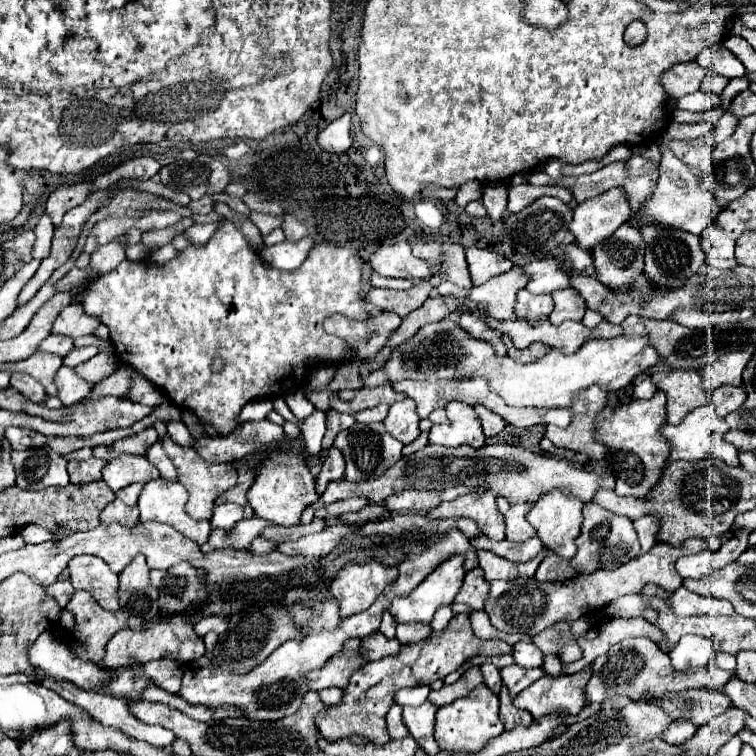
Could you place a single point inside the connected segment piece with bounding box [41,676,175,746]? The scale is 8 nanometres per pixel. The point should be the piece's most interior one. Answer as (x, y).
(111, 712)

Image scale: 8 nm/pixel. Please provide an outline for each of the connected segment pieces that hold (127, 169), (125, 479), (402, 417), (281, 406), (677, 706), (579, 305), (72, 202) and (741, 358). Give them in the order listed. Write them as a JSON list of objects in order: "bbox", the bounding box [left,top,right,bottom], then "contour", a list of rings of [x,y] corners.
[{"bbox":[119,156,163,180],"contour":[[[143,156],[143,158],[133,158],[127,160],[119,166],[119,178],[139,178],[139,180],[149,180],[155,174],[159,174],[163,166],[151,158],[151,156]]]},{"bbox":[103,456,159,492],"contour":[[[119,456],[103,468],[105,484],[117,492],[135,482],[149,482],[159,476],[159,470],[145,456]]]},{"bbox":[383,398,421,444],"contour":[[[411,398],[391,404],[389,414],[383,420],[383,424],[385,424],[387,432],[403,444],[411,444],[421,434],[419,432],[419,414],[417,414],[415,402]]]},{"bbox":[273,396,301,428],"contour":[[[281,396],[273,400],[273,408],[275,408],[275,410],[277,410],[277,412],[279,412],[279,414],[281,414],[281,416],[287,420],[287,422],[293,422],[295,426],[299,426],[299,428],[301,428],[301,422],[299,422],[299,420],[293,416],[293,412],[289,410],[289,406],[285,404],[285,400],[283,400]]]},{"bbox":[649,690,731,726],"contour":[[[691,690],[691,692],[677,692],[671,696],[665,696],[663,700],[649,700],[657,706],[661,706],[665,712],[671,712],[675,720],[683,718],[697,726],[703,726],[705,722],[713,720],[715,716],[723,714],[727,708],[731,708],[731,698],[723,692],[715,690]]]},{"bbox":[549,288,585,324],"contour":[[[563,288],[551,294],[555,300],[555,310],[549,316],[551,324],[561,324],[565,320],[575,320],[581,322],[585,316],[585,300],[573,290],[573,288]]]},{"bbox":[47,182,99,226],"contour":[[[83,182],[83,184],[77,184],[77,186],[63,186],[63,188],[57,188],[55,192],[51,192],[49,200],[47,200],[47,214],[51,216],[53,224],[59,226],[63,216],[79,206],[81,202],[85,202],[85,198],[89,194],[93,194],[95,190],[99,190],[93,182]]]},{"bbox":[703,350,751,392],"contour":[[[741,350],[741,352],[729,352],[727,356],[721,356],[719,362],[709,364],[703,370],[703,386],[711,392],[719,386],[731,384],[731,386],[741,386],[743,384],[743,368],[747,366],[747,360],[751,358],[751,352]]]}]

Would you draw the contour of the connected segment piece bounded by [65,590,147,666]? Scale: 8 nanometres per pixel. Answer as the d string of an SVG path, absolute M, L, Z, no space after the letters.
M77 590L73 594L73 598L69 600L69 604L65 606L65 610L69 610L73 616L75 616L75 630L71 632L71 648L75 648L75 652L79 652L79 656L87 656L87 660L91 660L92 663L101 666L105 655L105 644L107 640L111 640L111 636L123 628L143 628L147 624L145 618L139 618L139 616L131 616L123 610L119 612L107 612L103 610L97 600L87 592L87 590Z

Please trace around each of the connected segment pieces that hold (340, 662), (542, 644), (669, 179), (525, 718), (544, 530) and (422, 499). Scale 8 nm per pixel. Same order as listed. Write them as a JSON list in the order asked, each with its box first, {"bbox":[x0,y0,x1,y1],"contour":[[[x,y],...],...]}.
[{"bbox":[311,638,367,690],"contour":[[[357,638],[349,640],[343,646],[343,652],[327,660],[325,668],[321,668],[319,672],[315,672],[315,676],[311,676],[311,690],[323,690],[331,686],[345,690],[353,672],[361,670],[365,664],[367,660],[361,652],[361,642]]]},{"bbox":[533,628,561,656],"contour":[[[547,628],[539,634],[533,636],[533,644],[545,652],[545,654],[555,654],[555,656],[561,656],[561,650],[559,650],[559,640],[561,640],[561,634],[555,630],[555,628]]]},{"bbox":[627,144,721,236],"contour":[[[667,144],[659,146],[661,150],[661,162],[659,162],[659,182],[655,192],[651,194],[651,198],[647,198],[639,210],[633,210],[627,224],[633,228],[641,228],[641,226],[651,226],[651,224],[659,224],[665,228],[675,228],[675,230],[685,230],[689,234],[701,236],[703,230],[715,220],[715,216],[721,212],[721,208],[717,206],[713,196],[707,196],[699,184],[693,182],[693,174],[691,170],[671,152],[671,148]]]},{"bbox":[499,688,533,730],"contour":[[[507,688],[501,690],[499,700],[501,700],[499,716],[501,716],[501,722],[503,722],[505,730],[513,730],[513,728],[517,728],[517,726],[525,726],[525,728],[529,728],[529,726],[533,724],[533,716],[531,716],[531,714],[527,714],[525,710],[519,710],[519,708],[513,706]]]},{"bbox":[527,492,583,558],"contour":[[[551,492],[551,496],[543,496],[543,500],[533,504],[527,520],[537,530],[545,548],[563,558],[573,558],[577,554],[575,538],[583,522],[581,508],[583,502],[579,498],[567,492]]]},{"bbox":[383,486,471,512],"contour":[[[455,486],[451,490],[427,490],[427,492],[419,492],[419,490],[403,490],[397,494],[391,494],[383,504],[389,512],[403,512],[403,510],[413,510],[413,512],[429,512],[431,508],[435,508],[439,502],[443,500],[453,500],[459,494],[467,494],[471,492],[471,488],[463,488],[463,486]]]}]

